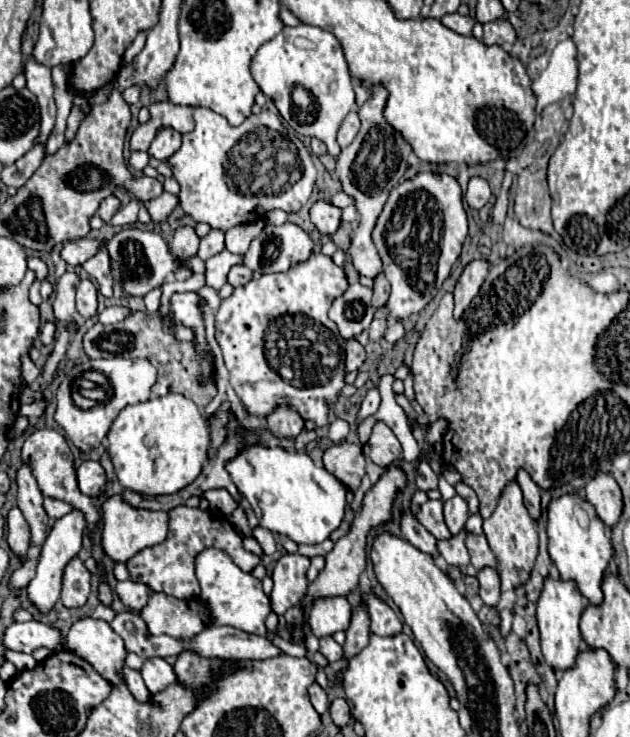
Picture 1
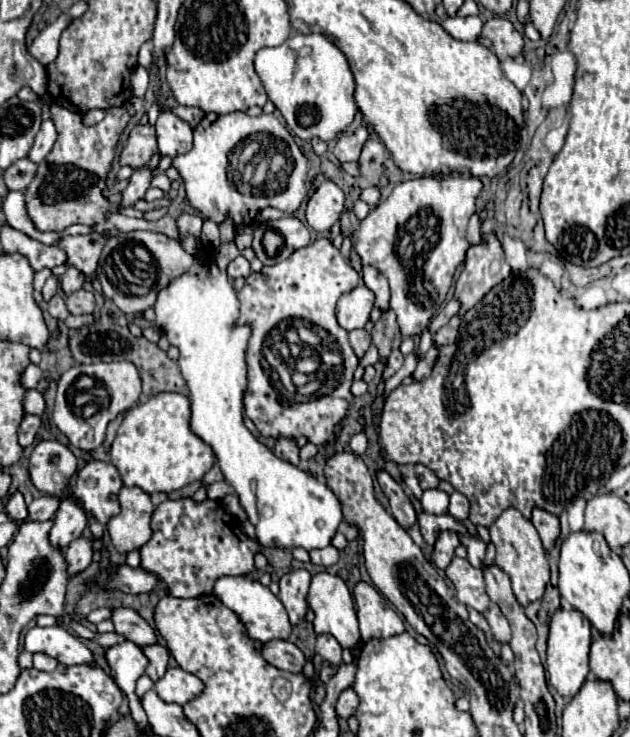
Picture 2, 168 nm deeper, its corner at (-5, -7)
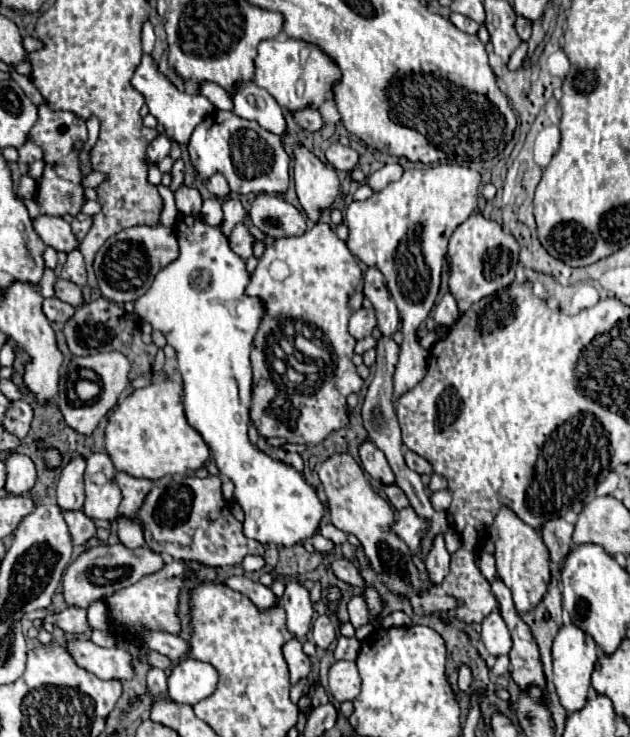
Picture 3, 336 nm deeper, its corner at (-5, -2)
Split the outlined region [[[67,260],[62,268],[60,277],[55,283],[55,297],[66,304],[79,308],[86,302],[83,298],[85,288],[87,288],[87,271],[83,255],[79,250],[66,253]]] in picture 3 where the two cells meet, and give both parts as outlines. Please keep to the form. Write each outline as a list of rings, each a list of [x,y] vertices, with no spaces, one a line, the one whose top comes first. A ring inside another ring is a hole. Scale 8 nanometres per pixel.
[[[73,250],[71,253],[66,253],[67,260],[62,268],[60,278],[70,280],[73,284],[80,286],[82,290],[87,288],[87,271],[83,255],[79,250]]]
[[[58,277],[54,289],[55,297],[66,304],[74,306],[74,308],[79,308],[79,306],[86,302],[86,298],[83,298],[84,290],[80,286],[73,284],[70,280]]]

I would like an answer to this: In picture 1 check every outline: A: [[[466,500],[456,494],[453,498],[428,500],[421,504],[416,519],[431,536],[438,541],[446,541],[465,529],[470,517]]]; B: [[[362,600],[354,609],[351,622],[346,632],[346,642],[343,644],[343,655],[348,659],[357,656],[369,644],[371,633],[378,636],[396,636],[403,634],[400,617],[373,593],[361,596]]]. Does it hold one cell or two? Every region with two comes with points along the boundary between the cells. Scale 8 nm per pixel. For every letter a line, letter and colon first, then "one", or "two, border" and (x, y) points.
A: two, border (444, 500), (442, 502), (442, 515), (446, 527), (453, 534)
B: two, border (361, 601), (366, 605), (371, 632)

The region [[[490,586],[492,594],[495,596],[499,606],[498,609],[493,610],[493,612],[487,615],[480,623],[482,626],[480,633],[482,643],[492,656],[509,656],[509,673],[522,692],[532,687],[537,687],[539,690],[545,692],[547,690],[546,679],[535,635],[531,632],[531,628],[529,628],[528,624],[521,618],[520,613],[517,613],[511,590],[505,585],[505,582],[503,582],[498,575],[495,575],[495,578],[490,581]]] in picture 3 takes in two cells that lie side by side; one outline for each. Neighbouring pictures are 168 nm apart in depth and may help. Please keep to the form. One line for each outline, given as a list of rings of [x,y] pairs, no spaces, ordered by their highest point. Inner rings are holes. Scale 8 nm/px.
[[[495,575],[495,578],[490,581],[490,586],[492,594],[499,604],[498,612],[501,613],[501,617],[505,624],[507,624],[507,628],[509,628],[509,633],[511,634],[512,647],[508,656],[510,659],[509,673],[513,681],[516,682],[516,685],[519,686],[522,692],[532,687],[537,687],[539,690],[545,692],[547,690],[546,679],[535,635],[531,632],[531,628],[529,628],[528,624],[521,618],[520,613],[517,613],[513,603],[511,590],[505,585],[505,582],[503,582],[498,575]]]
[[[498,609],[487,615],[480,624],[480,637],[489,654],[496,657],[508,655],[512,647],[511,634]]]

